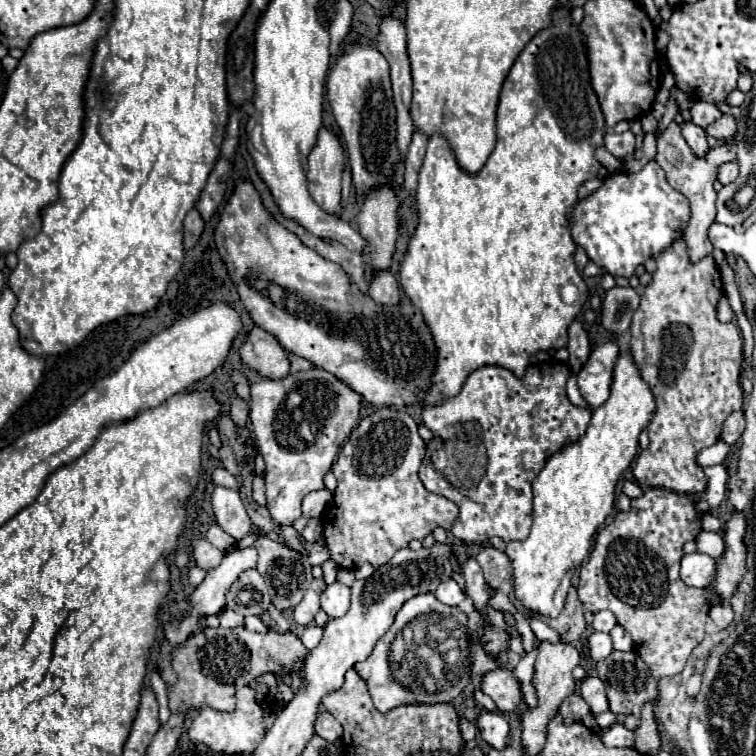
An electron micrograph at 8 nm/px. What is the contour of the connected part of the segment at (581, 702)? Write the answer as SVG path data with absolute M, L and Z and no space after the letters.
M571 695L571 697L563 703L563 707L559 709L559 713L561 713L563 723L565 723L565 725L571 725L571 723L575 723L575 721L581 721L581 719L589 713L589 705L585 703L585 699L583 699L581 695Z

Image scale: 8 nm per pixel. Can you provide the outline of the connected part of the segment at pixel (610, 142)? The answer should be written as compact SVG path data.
M631 131L621 133L621 135L606 133L604 135L604 147L611 155L617 157L617 159L623 159L629 153L635 151L635 137L633 137Z

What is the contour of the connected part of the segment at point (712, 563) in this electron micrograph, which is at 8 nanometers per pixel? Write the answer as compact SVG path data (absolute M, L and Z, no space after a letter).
M705 553L685 555L681 559L681 579L691 587L709 587L717 561Z

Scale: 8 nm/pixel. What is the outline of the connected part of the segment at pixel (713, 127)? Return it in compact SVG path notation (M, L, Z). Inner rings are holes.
M723 115L723 117L717 119L715 123L711 123L705 131L707 131L709 137L715 137L715 139L719 139L719 141L733 141L735 131L737 131L735 119L731 119L731 115Z

